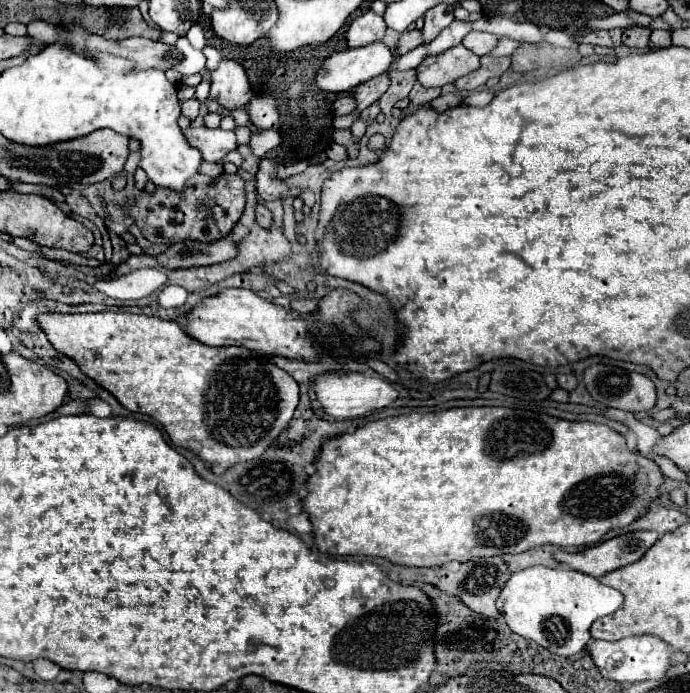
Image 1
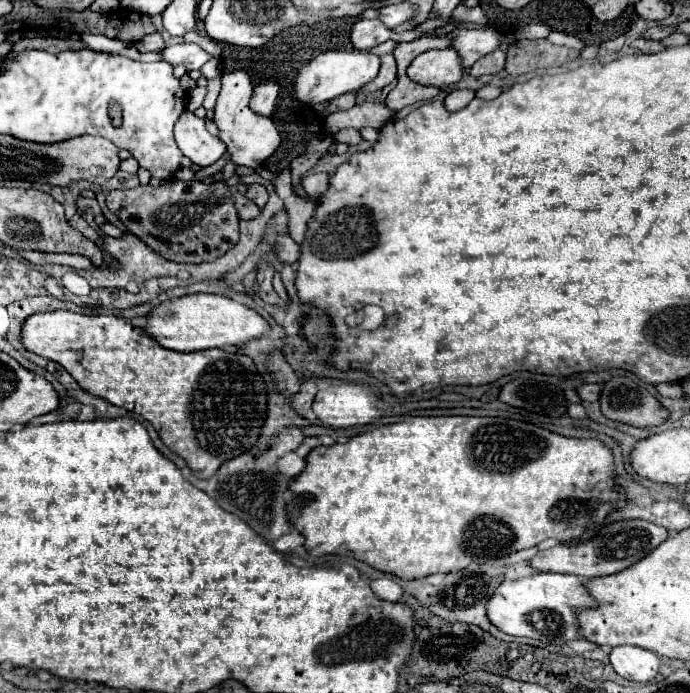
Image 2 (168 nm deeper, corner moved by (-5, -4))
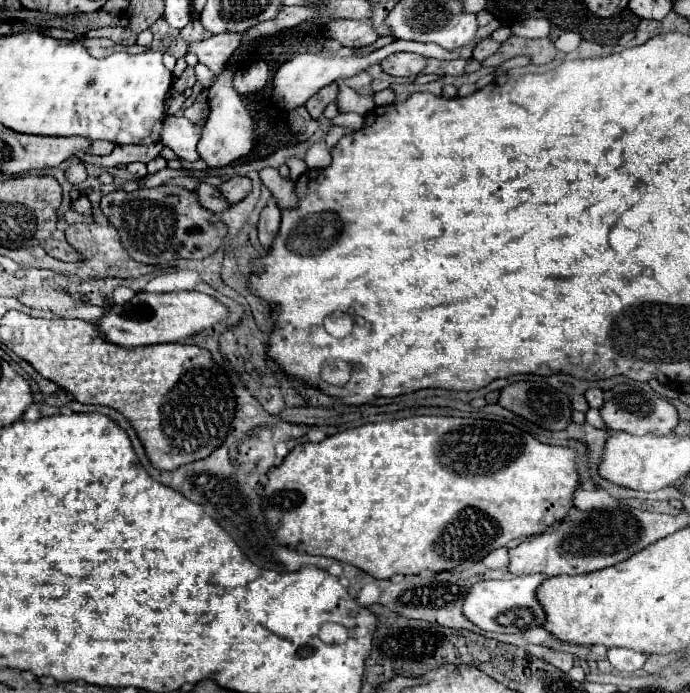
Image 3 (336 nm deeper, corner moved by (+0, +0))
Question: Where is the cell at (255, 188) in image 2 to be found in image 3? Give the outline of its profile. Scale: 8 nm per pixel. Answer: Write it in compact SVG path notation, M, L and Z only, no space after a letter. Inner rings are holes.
M230 178L218 186L220 194L226 198L226 202L234 204L240 202L250 192L250 180L248 178Z

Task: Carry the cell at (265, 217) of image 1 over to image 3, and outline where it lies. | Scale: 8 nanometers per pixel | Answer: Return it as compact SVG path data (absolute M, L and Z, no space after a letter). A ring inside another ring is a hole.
M200 184L194 192L198 194L200 204L202 204L206 210L214 210L214 214L220 214L220 210L224 210L224 208L228 206L228 202L220 196L220 192L218 192L216 186Z

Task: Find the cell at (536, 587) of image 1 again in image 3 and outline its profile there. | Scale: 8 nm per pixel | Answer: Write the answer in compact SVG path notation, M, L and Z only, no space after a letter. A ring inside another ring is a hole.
M526 574L526 576L514 576L510 580L482 580L482 582L476 582L470 588L470 592L464 600L462 612L472 624L476 624L476 626L480 626L482 630L488 630L488 632L506 632L506 634L522 632L526 628L526 624L522 624L520 618L516 618L516 622L512 622L512 624L502 624L500 622L500 618L504 614L512 612L512 610L516 610L516 612L528 610L530 616L532 616L530 624L542 626L544 624L544 610L536 600L536 590L544 580L546 580L544 574Z

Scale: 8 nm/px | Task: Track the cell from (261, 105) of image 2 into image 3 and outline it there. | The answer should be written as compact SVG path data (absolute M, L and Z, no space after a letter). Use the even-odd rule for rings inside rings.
M254 62L244 72L236 72L232 78L232 86L238 94L256 94L264 88L268 80L268 66L266 62Z

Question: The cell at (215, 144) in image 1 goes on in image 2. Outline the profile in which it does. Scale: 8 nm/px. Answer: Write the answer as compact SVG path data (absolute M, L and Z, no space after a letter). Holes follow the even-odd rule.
M193 112L181 114L179 122L175 124L175 132L179 150L201 168L217 162L227 150L227 146L217 136L207 132L205 120L197 118Z

